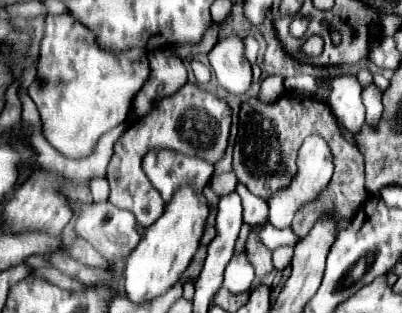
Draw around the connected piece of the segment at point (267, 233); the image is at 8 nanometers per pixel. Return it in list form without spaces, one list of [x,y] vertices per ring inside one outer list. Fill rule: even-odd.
[[[266,224],[264,228],[260,228],[260,230],[258,230],[258,238],[260,238],[260,242],[262,242],[270,252],[274,252],[278,246],[284,246],[284,244],[294,246],[294,244],[298,242],[296,234],[294,234],[290,228],[278,230],[278,228],[274,228],[272,224]]]

